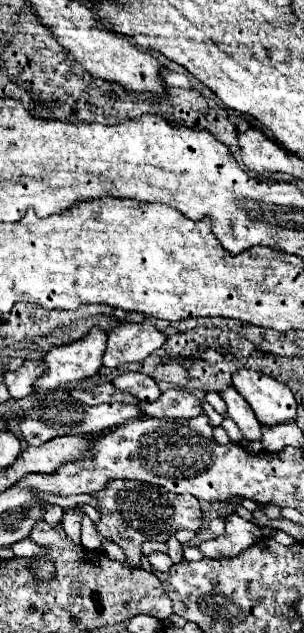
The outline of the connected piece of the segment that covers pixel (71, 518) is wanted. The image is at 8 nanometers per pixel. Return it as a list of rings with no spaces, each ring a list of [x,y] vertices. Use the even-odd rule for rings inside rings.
[[[72,507],[68,511],[64,511],[64,517],[62,517],[62,525],[64,525],[64,531],[68,533],[68,537],[76,543],[80,543],[80,525],[82,525],[82,517],[86,513],[80,509],[80,507]]]

